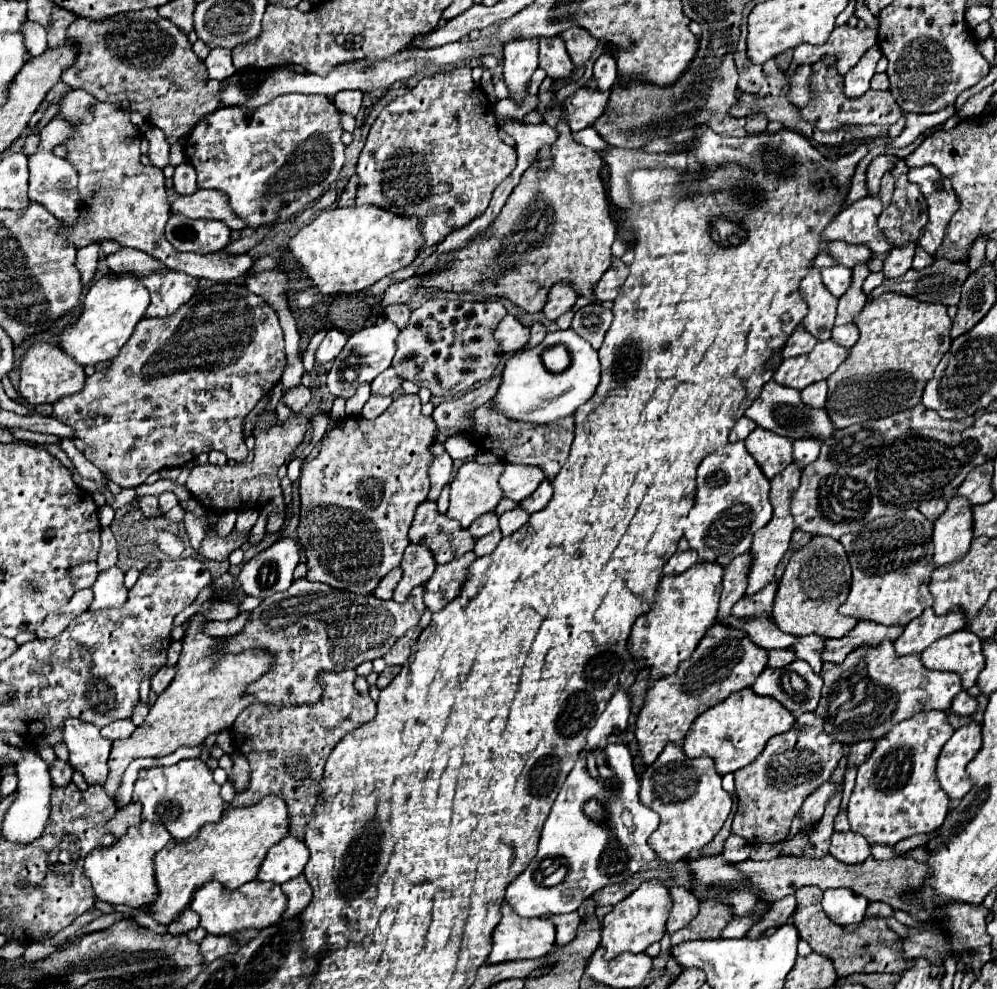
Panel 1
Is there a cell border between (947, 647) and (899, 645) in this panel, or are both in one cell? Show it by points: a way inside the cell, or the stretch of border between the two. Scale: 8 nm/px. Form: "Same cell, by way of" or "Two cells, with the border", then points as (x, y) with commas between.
Two cells, with the border (920, 655), (936, 640), (964, 628)

